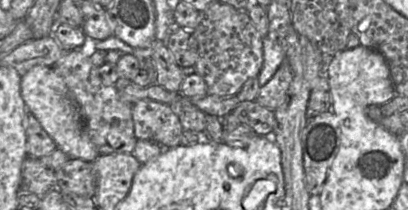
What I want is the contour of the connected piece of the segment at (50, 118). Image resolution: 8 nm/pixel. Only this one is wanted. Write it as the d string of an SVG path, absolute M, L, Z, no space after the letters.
M36 65L21 76L21 94L29 111L53 139L57 148L70 159L93 162L99 156L85 130L78 105L63 78L52 67Z

